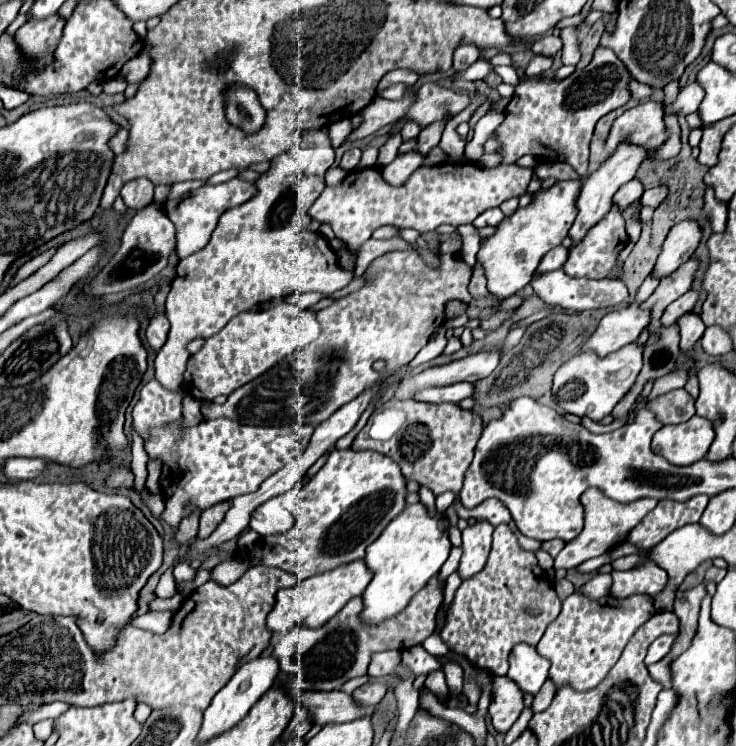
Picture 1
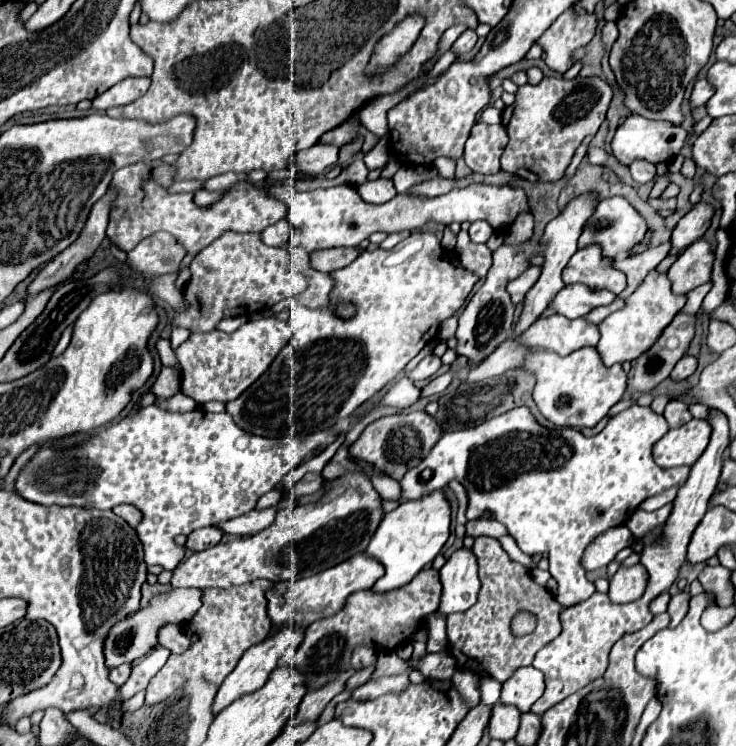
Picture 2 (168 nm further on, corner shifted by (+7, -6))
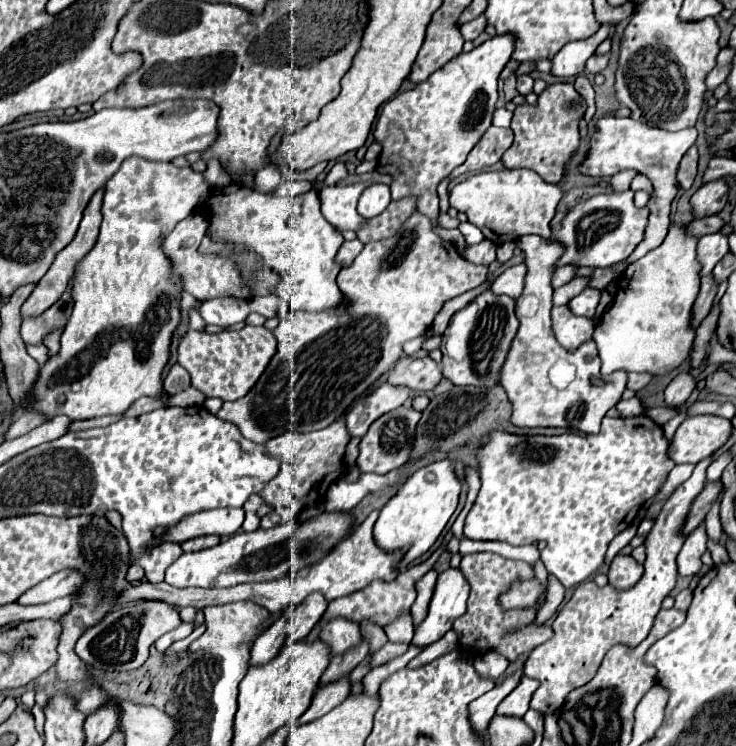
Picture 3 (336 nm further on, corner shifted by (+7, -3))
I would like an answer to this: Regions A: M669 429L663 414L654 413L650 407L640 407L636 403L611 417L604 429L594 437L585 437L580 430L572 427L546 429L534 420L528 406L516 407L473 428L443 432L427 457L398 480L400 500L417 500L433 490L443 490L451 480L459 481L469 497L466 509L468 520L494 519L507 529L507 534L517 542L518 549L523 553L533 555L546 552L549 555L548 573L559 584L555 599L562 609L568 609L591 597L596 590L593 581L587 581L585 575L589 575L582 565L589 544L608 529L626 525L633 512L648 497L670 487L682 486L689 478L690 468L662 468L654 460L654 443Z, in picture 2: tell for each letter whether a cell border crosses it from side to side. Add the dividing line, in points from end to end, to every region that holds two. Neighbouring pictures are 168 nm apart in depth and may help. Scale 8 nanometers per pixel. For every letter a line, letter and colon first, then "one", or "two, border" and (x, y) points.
A: one

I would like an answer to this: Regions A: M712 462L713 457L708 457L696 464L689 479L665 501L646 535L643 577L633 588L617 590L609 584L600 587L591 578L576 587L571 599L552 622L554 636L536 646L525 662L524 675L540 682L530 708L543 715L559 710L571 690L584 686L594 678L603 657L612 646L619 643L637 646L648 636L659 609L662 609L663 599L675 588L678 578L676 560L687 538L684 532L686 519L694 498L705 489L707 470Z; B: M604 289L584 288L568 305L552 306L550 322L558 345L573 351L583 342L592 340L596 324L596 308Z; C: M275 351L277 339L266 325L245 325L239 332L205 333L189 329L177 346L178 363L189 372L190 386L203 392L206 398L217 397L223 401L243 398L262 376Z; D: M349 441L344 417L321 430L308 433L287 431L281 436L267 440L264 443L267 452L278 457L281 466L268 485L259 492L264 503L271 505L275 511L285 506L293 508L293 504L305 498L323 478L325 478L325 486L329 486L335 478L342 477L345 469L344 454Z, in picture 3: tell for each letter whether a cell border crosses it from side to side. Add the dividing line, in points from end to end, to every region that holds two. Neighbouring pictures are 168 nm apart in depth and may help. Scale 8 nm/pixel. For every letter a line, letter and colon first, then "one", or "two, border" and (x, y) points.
A: one
B: two, border (568, 305), (576, 315), (584, 315), (595, 320)
C: one
D: one

